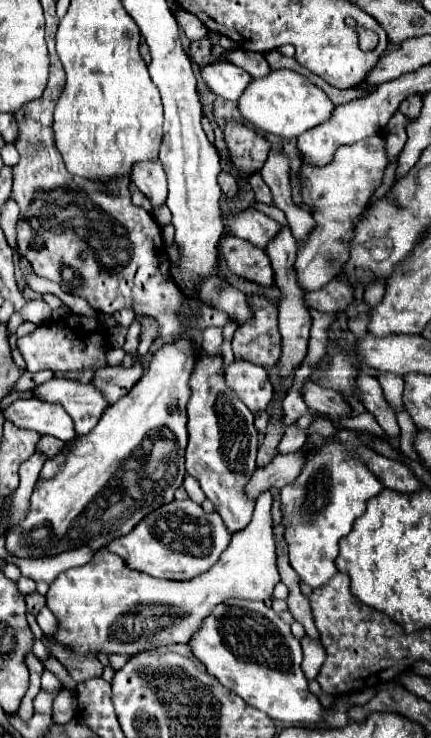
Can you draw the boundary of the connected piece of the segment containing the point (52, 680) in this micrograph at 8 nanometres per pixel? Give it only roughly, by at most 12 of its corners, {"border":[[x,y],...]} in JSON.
{"border":[[48,670],[42,674],[44,690],[64,690],[62,682]]}

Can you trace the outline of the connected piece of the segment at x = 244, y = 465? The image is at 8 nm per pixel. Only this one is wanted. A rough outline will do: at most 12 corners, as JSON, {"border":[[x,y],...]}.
{"border":[[196,348],[186,470],[230,534],[248,526],[254,414]]}

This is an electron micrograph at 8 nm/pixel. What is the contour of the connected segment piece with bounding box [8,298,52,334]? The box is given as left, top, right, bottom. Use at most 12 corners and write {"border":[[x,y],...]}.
{"border":[[42,298],[28,300],[26,308],[8,320],[8,334],[22,322],[50,322],[52,310]]}

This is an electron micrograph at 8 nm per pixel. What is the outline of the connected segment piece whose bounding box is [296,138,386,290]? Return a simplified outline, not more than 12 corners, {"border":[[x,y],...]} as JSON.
{"border":[[384,138],[302,164],[318,230],[298,248],[302,288],[350,258],[354,222],[382,182]]}

